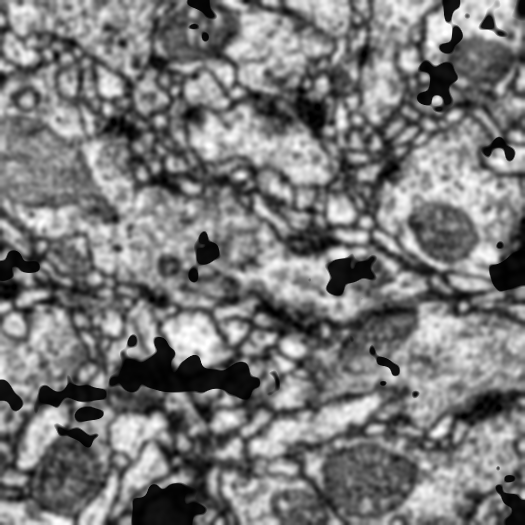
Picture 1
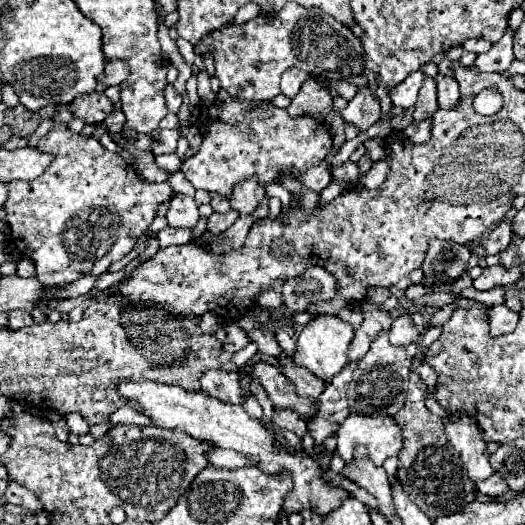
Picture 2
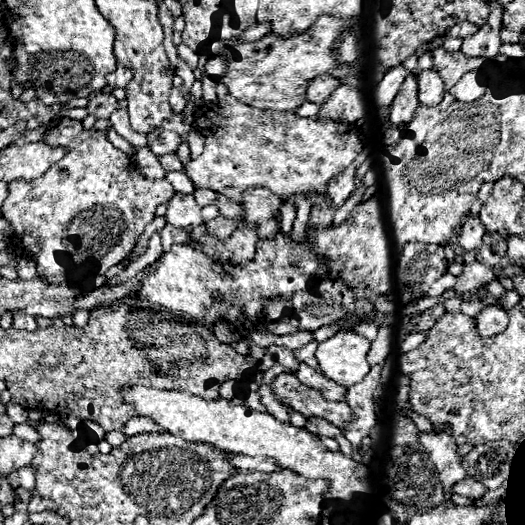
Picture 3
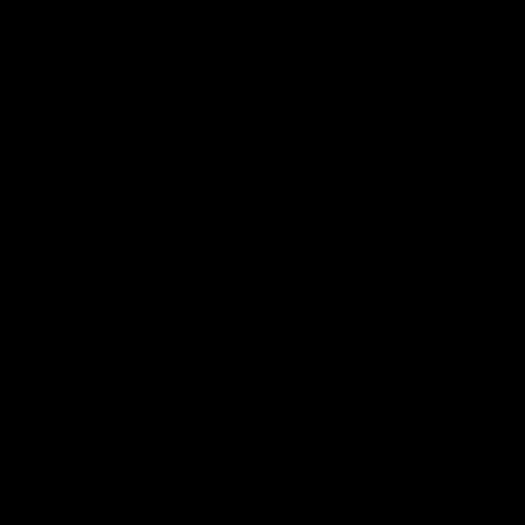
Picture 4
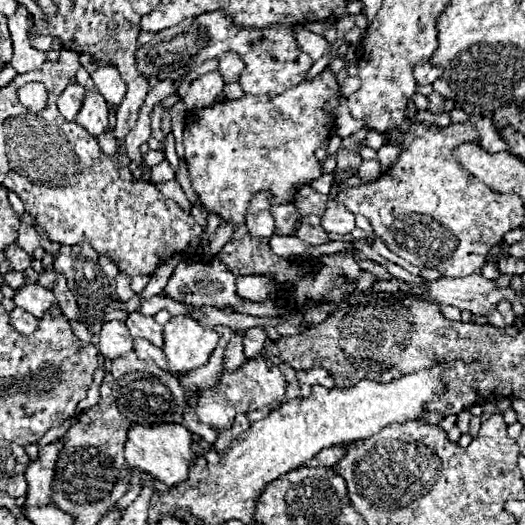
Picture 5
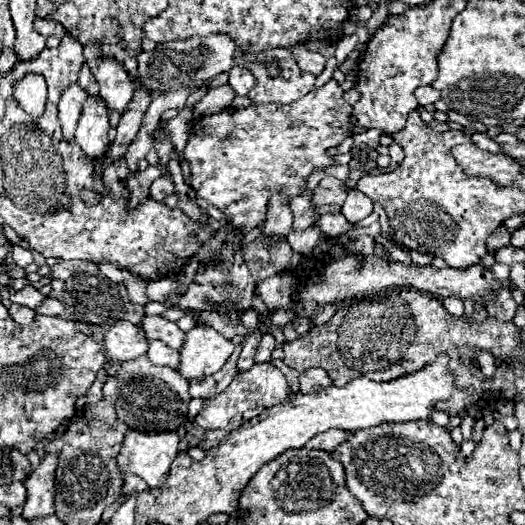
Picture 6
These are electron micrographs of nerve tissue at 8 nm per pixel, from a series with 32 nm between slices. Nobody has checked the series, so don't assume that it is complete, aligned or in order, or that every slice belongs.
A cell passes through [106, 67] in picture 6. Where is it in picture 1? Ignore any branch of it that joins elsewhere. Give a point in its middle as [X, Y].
[111, 86]

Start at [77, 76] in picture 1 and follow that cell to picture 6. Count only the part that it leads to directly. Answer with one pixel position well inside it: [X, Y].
[69, 110]

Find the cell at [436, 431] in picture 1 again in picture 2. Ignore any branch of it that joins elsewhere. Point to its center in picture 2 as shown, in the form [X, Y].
[77, 426]

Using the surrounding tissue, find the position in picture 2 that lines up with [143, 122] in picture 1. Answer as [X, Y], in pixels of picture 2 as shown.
[371, 130]

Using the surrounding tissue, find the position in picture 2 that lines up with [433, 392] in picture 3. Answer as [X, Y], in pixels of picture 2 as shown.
[454, 388]

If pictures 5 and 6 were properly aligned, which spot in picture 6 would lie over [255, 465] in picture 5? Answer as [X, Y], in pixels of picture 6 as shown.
[242, 457]

